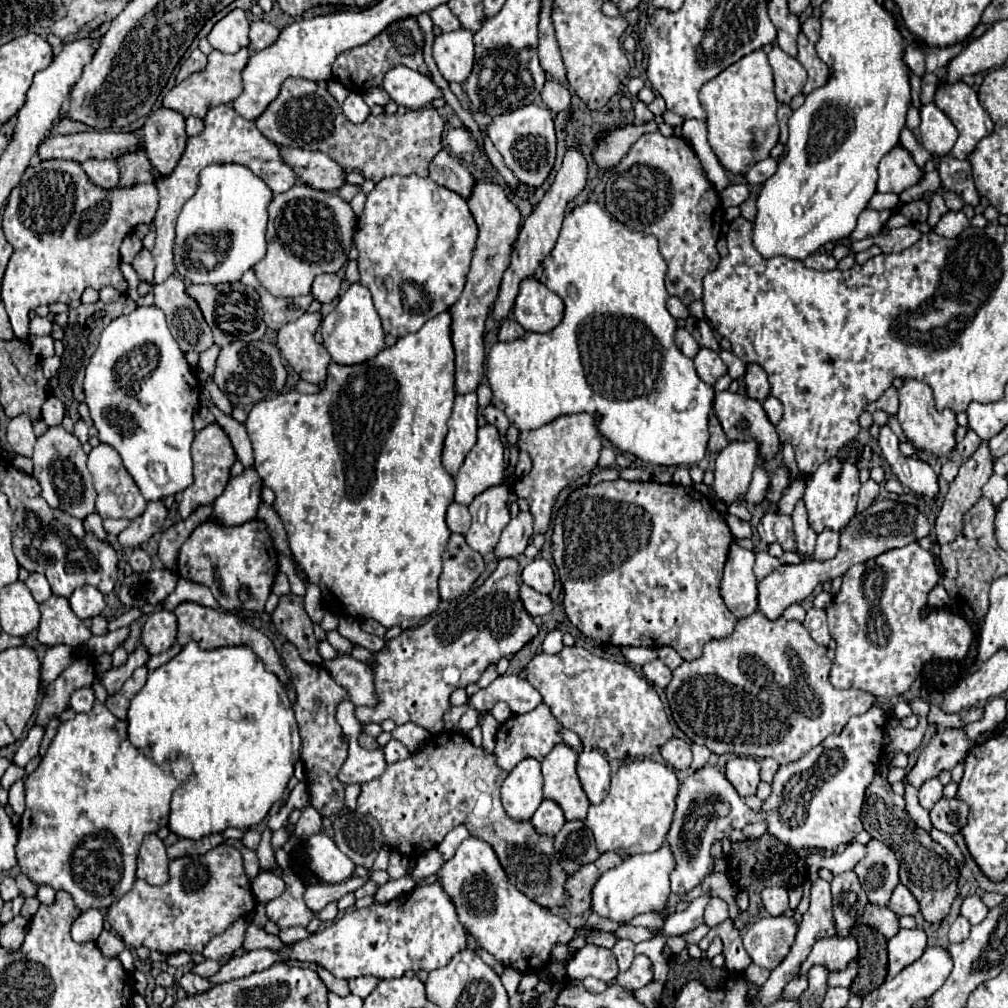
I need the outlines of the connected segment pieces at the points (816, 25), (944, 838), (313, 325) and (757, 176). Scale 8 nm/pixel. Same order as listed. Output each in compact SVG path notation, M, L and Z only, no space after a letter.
M808 18L804 24L802 24L802 32L808 36L808 40L812 44L818 42L818 36L820 36L820 20L818 18Z
M932 828L930 830L930 836L938 842L938 844L942 844L954 858L956 858L956 862L958 862L958 866L962 864L962 854L960 854L960 848L956 846L956 842L952 840L952 836L950 834L944 834L944 832L938 832L938 828Z
M302 314L298 320L278 330L276 346L288 364L300 374L302 380L322 384L328 374L330 354L322 344L314 340L314 332L320 326L320 314Z
M766 158L766 160L754 164L754 166L748 170L746 180L748 180L748 184L762 184L762 182L766 182L766 180L776 172L776 168L778 168L778 160Z

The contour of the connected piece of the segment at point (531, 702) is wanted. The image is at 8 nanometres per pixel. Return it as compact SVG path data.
M504 674L498 676L488 688L474 694L470 698L470 706L476 710L490 710L500 700L506 702L514 714L526 714L542 702L542 696L528 680L514 674Z

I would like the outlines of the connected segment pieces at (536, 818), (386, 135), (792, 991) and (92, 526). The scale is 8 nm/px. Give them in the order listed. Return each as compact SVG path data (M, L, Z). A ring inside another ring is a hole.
M544 800L540 804L540 808L536 810L536 814L532 816L534 830L544 836L556 836L564 822L566 822L566 818L564 818L560 806L552 800Z
M288 78L282 84L278 98L254 122L264 136L280 146L320 150L334 158L346 172L360 170L364 178L374 182L394 174L428 176L430 160L442 150L444 132L444 122L432 106L408 110L404 116L368 116L366 122L352 124L346 120L342 106L330 96L326 86L302 78Z
M802 974L802 976L796 976L794 980L790 980L790 984L786 984L782 996L784 996L784 998L790 998L790 1000L796 1000L796 998L800 998L800 994L802 994L806 988L808 988L808 976Z
M98 514L88 516L88 518L84 520L84 524L86 524L86 530L88 530L88 532L96 534L100 540L106 540L106 532L104 532L104 528L102 528L102 518L100 518Z

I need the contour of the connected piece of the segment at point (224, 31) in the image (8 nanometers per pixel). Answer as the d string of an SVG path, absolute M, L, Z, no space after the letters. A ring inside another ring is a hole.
M232 10L226 18L222 18L212 32L208 34L208 42L212 44L212 48L226 52L226 54L234 54L240 48L248 48L250 40L248 40L248 18L244 10Z

